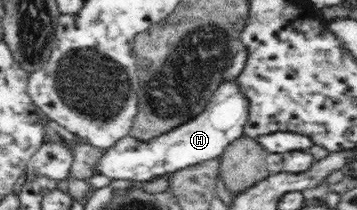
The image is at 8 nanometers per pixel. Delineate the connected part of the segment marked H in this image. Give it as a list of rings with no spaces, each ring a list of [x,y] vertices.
[[[237,78],[223,80],[210,98],[203,112],[168,133],[153,137],[148,142],[131,135],[120,139],[97,161],[95,174],[103,174],[112,180],[147,182],[201,162],[219,159],[225,148],[243,135],[249,119],[250,101],[241,91]]]

